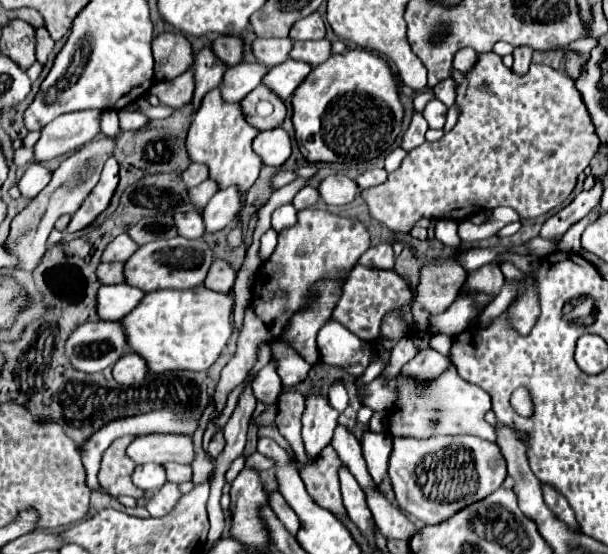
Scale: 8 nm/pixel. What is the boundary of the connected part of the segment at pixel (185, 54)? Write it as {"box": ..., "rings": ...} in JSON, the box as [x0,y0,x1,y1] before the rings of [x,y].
{"box":[153,32,193,80],"rings":[[[165,32],[153,40],[155,78],[173,80],[193,64],[193,50],[181,32]]]}

